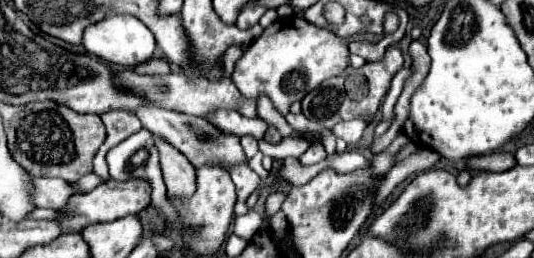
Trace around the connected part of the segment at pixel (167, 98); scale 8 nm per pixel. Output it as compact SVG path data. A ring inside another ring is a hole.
M233 45L224 52L222 58L225 74L223 80L219 80L219 82L211 82L207 78L187 78L181 72L171 72L171 76L143 76L133 70L117 72L117 80L121 84L127 84L127 88L135 88L135 92L147 92L147 96L151 96L151 100L155 100L155 104L163 104L165 108L175 108L177 112L187 112L189 116L207 116L207 114L223 108L223 110L235 110L245 118L259 118L257 102L241 96L241 92L229 80L229 74L233 72L235 62L243 54L244 51L240 45Z

